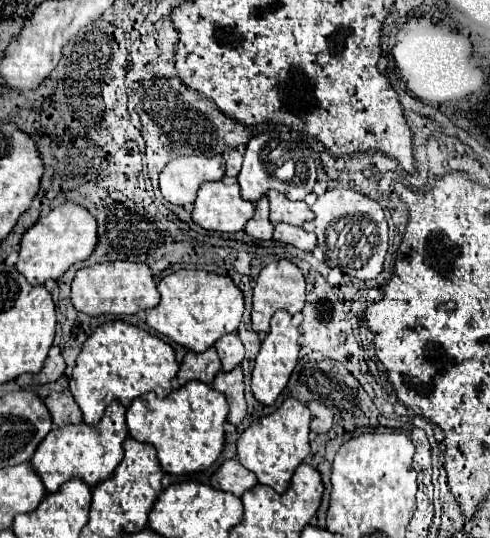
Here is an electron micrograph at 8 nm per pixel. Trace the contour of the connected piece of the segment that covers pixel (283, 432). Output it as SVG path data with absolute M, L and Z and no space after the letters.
M291 397L285 399L283 405L281 405L275 413L271 413L271 415L259 419L259 421L255 421L255 423L251 423L251 427L239 437L239 441L237 441L237 459L239 459L239 463L241 463L243 467L247 467L249 471L253 471L253 473L257 475L259 483L273 487L277 493L287 491L287 487L289 487L289 483L291 483L291 477L293 477L297 465L299 465L299 463L309 455L309 451L311 451L311 449L309 449L309 421L311 421L311 413L309 413L309 409L307 409L305 405L301 405L297 399L291 399Z

